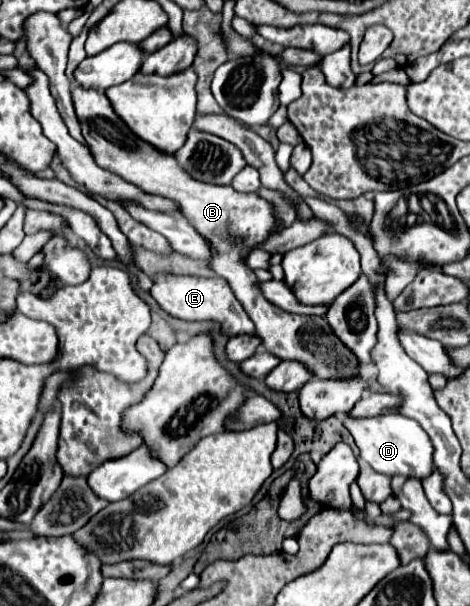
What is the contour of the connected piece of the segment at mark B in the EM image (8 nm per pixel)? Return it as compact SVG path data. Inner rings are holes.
M74 87L72 101L78 121L82 123L82 135L96 163L120 175L128 183L134 183L144 193L176 201L182 215L188 217L196 231L212 243L214 257L210 261L210 267L230 283L236 299L244 305L246 313L254 321L256 335L262 335L262 345L266 347L266 351L274 351L280 361L298 359L298 363L306 363L306 367L310 367L310 371L314 371L314 377L318 379L352 379L354 375L360 375L358 359L354 359L354 353L334 335L334 331L330 331L330 325L324 317L286 313L268 303L256 289L258 279L242 259L250 253L254 243L264 241L266 235L274 231L274 211L270 211L270 203L266 203L266 199L262 199L258 193L238 193L230 185L210 185L194 181L176 163L174 155L156 151L146 141L138 139L130 129L126 143L126 125L114 113L108 97L102 91Z

